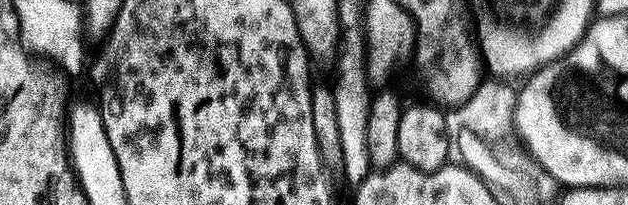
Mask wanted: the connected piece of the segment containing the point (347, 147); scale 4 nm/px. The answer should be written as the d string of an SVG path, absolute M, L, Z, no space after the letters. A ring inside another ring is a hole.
M356 27L343 32L342 50L339 52L340 76L334 82L338 105L338 137L342 137L342 161L340 167L352 185L359 185L373 170L370 153L366 147L366 131L373 92L368 91L369 72L366 70L366 39Z

